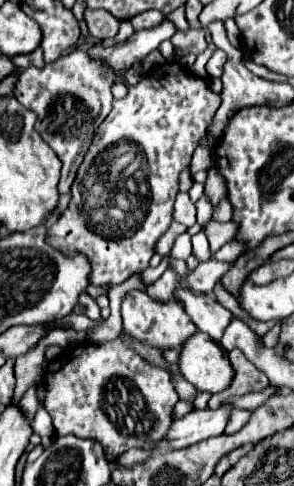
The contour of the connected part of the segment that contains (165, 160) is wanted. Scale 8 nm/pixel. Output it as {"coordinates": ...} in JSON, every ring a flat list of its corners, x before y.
{"coordinates":[[166,62,128,88,122,100,112,102,112,110,100,124,96,138,72,184,72,200,62,216,48,224,46,244,72,258,82,254,90,262,90,284,106,290,126,282,130,276,148,268,156,242,172,224,172,206,180,190,180,172,190,164,208,122,212,120,220,96,208,88,208,82,184,70,178,62]]}

